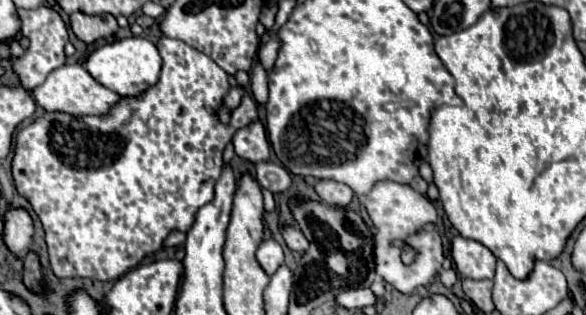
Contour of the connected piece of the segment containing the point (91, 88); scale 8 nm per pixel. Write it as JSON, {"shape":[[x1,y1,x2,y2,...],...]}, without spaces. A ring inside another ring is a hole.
{"shape":[[63,64,61,68,49,72,43,84,33,88,33,98,43,110,49,112,67,112,73,116,87,116,87,114,101,116,107,114,109,108,119,100,119,94,93,80,81,64]]}

